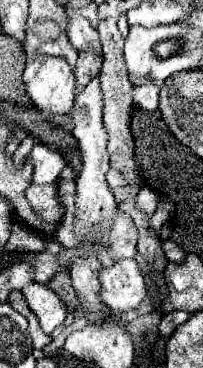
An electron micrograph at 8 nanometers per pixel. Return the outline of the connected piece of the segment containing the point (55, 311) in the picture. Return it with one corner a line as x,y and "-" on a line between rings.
28,284
22,288
30,310
38,316
40,326
46,334
52,334
56,326
60,326
66,318
66,310
62,300
46,286
46,284

